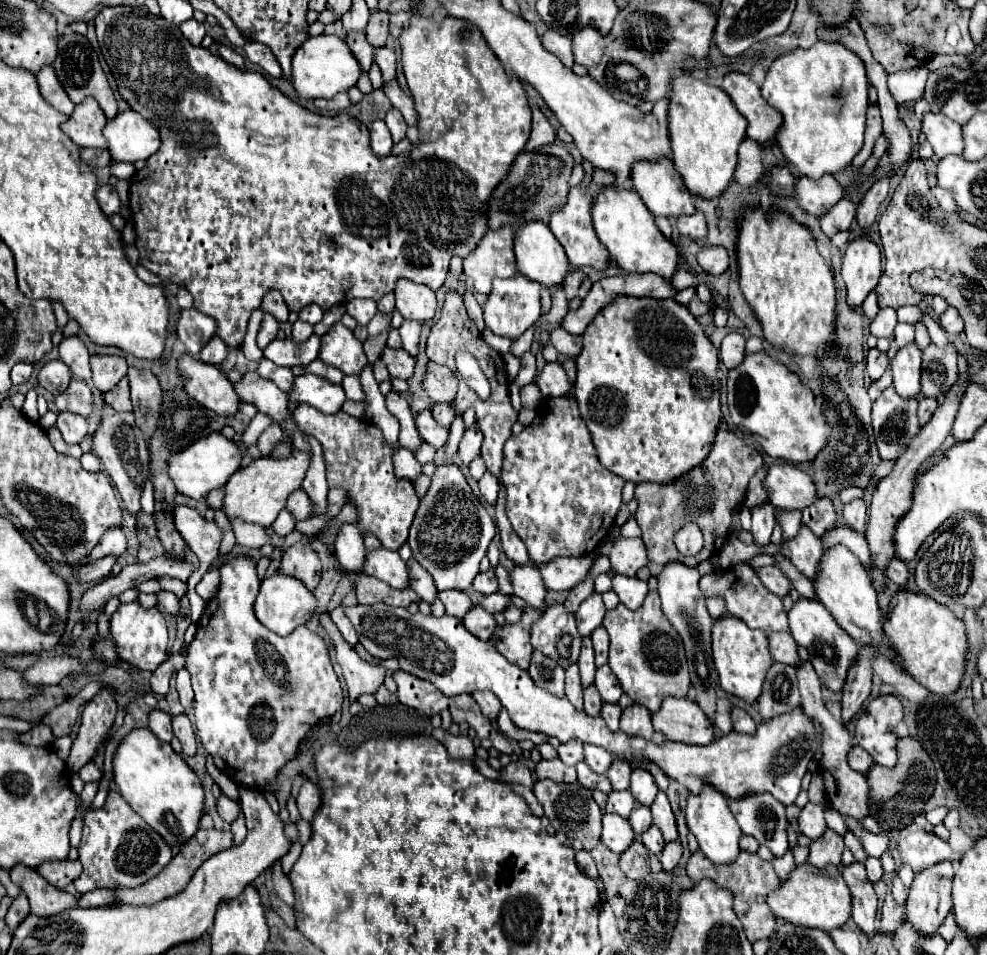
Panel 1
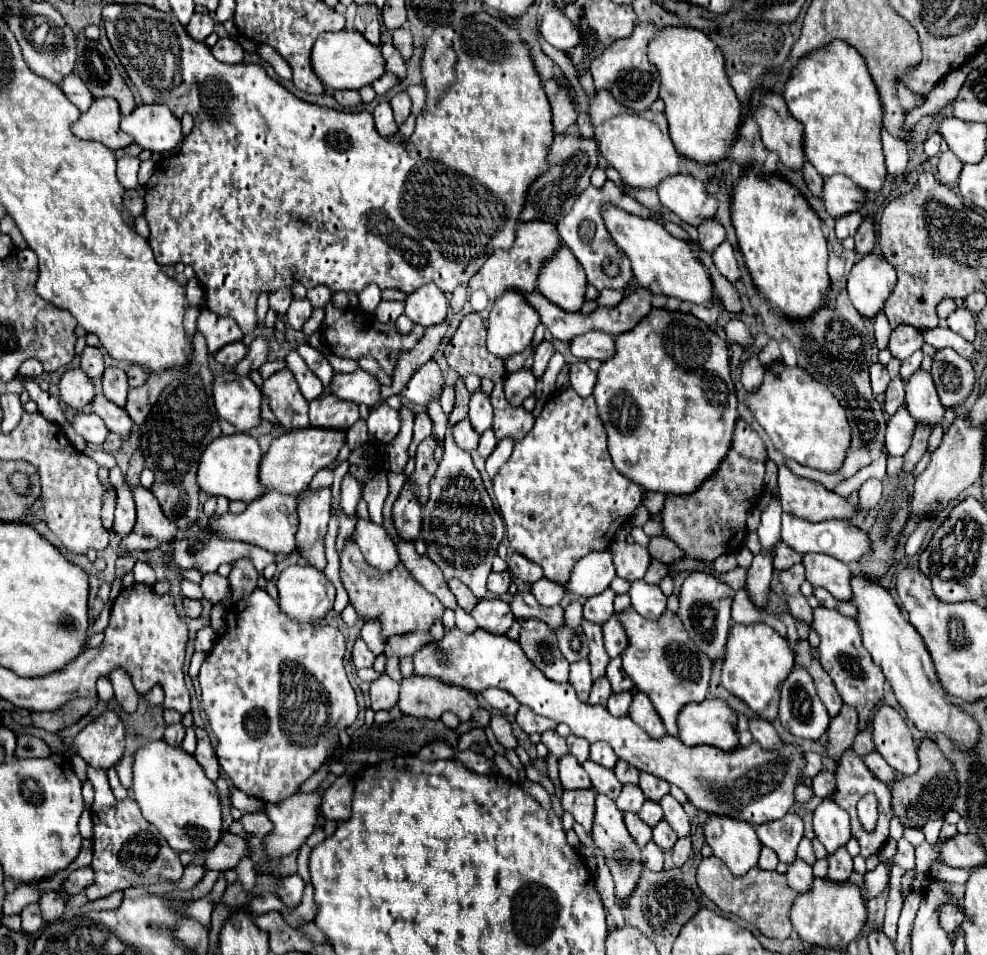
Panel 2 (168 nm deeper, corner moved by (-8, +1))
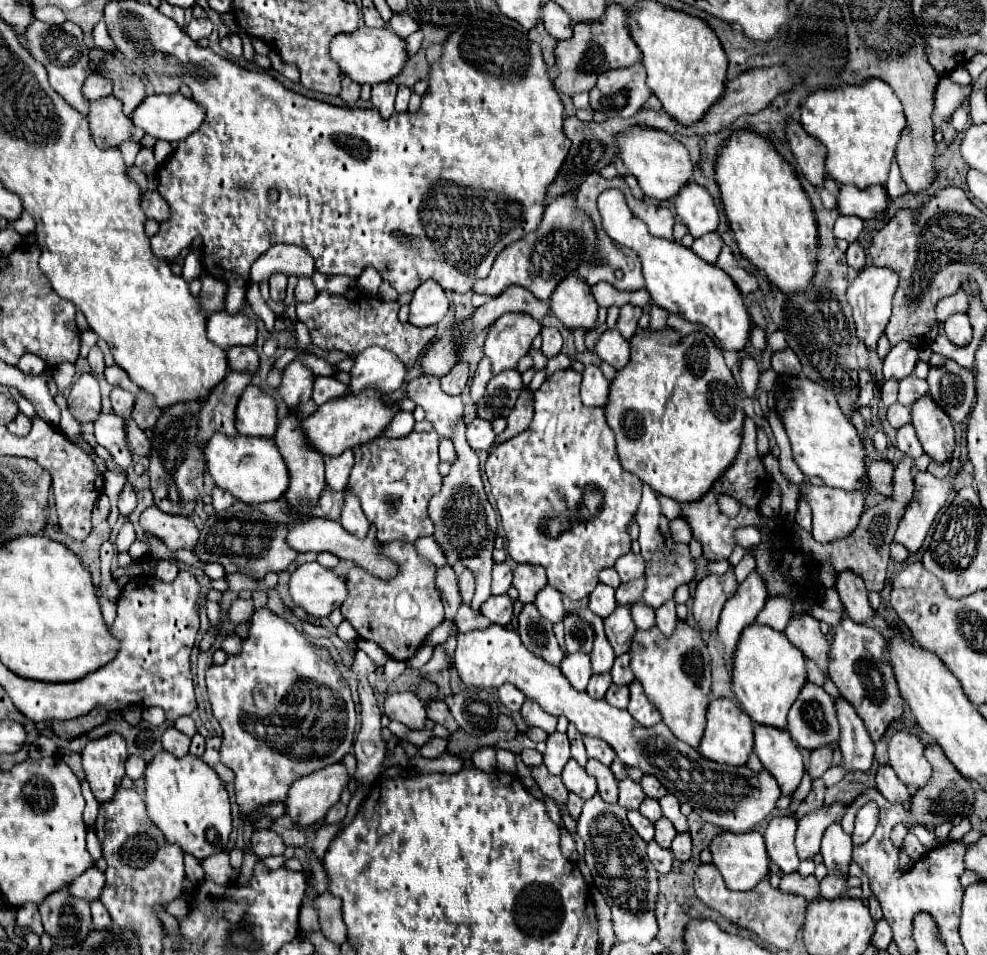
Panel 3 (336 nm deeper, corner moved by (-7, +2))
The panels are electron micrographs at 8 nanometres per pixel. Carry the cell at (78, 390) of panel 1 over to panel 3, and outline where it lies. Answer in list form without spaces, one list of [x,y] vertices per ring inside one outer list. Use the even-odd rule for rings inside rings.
[[[126,420],[126,432],[128,432],[128,442],[130,442],[130,448],[134,454],[142,456],[142,458],[148,458],[150,456],[150,450],[152,450],[152,444],[146,436],[146,432],[134,424],[134,420]]]

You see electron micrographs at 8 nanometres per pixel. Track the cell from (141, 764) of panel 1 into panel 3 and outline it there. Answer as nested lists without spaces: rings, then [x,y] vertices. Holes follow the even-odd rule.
[[[162,750],[146,766],[146,808],[150,820],[160,828],[166,840],[180,844],[184,852],[190,852],[198,860],[218,854],[222,846],[228,846],[232,832],[228,792],[218,774],[198,756],[186,754],[184,758],[174,758]]]

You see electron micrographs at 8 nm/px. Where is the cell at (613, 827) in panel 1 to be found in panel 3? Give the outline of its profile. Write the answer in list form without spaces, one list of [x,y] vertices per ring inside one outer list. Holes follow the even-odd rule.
[[[628,810],[628,820],[630,820],[632,828],[642,836],[644,842],[650,842],[654,838],[654,824],[650,820],[646,820],[638,810]]]

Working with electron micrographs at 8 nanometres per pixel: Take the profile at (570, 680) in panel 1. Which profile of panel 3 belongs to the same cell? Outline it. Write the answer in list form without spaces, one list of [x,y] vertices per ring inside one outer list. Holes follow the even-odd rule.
[[[576,652],[576,654],[566,654],[564,660],[560,662],[562,674],[570,680],[570,684],[576,690],[584,690],[590,676],[592,676],[592,666],[590,666],[590,656],[584,652]]]

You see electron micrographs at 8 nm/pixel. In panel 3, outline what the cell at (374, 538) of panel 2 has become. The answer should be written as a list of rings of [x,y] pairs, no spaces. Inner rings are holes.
[[[346,486],[344,488],[344,506],[342,506],[342,516],[340,516],[340,524],[344,526],[346,532],[354,534],[354,536],[364,536],[370,528],[370,522],[366,520],[362,508],[360,508],[360,500],[356,494],[352,494],[352,490]]]

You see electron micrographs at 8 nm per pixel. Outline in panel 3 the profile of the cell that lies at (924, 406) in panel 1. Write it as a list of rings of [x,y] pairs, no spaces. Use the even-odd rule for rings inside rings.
[[[902,456],[900,464],[896,466],[896,472],[894,472],[894,496],[886,498],[884,502],[880,502],[872,508],[866,508],[862,512],[862,518],[860,518],[856,530],[850,536],[846,536],[842,540],[834,540],[830,544],[818,544],[810,532],[800,530],[796,536],[798,548],[812,558],[820,558],[822,562],[830,560],[830,564],[836,572],[844,572],[844,570],[854,572],[856,576],[860,576],[864,580],[868,592],[880,592],[886,584],[886,568],[888,568],[888,560],[890,560],[890,544],[894,540],[894,532],[898,528],[900,518],[904,516],[906,504],[912,500],[912,494],[914,494],[914,482],[910,478],[912,464],[914,464],[914,460],[910,460],[908,456]]]

